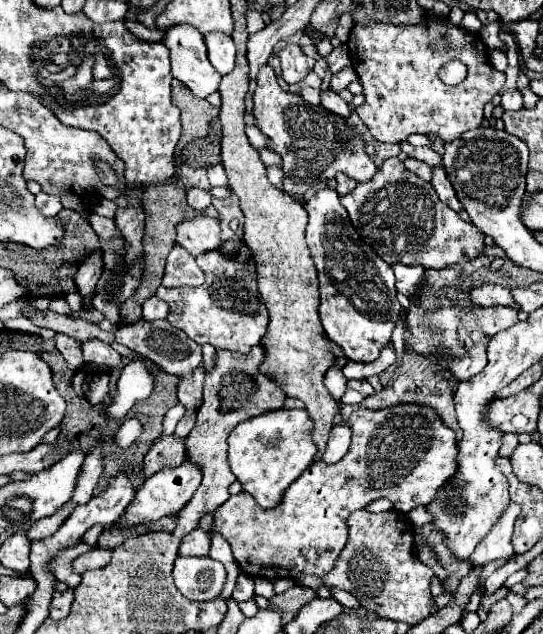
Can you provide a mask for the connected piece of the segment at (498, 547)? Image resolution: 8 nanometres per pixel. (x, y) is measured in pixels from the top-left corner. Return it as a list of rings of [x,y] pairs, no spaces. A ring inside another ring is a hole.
[[[509,502],[501,518],[495,522],[495,526],[489,530],[489,534],[477,544],[475,552],[471,554],[473,566],[485,566],[493,560],[509,560],[515,552],[511,546],[511,534],[515,518],[519,516],[521,506],[517,502]]]

